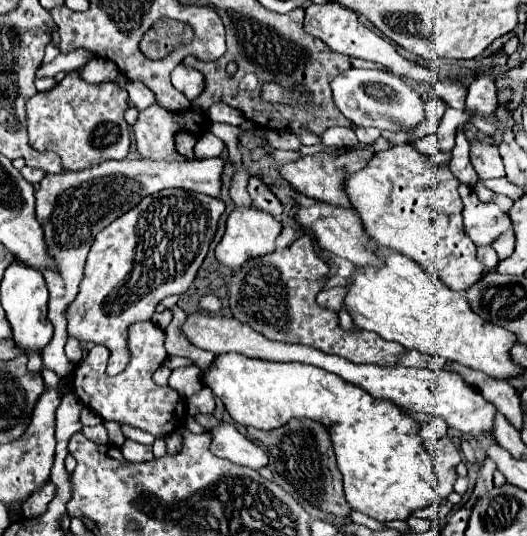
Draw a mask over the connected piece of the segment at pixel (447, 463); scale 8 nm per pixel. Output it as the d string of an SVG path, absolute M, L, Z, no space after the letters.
M439 438L435 442L425 442L423 444L427 448L427 452L431 454L433 458L433 466L445 474L445 482L441 482L441 490L443 492L453 492L453 484L457 480L457 474L455 474L455 466L463 460L457 446L451 442L451 438Z

